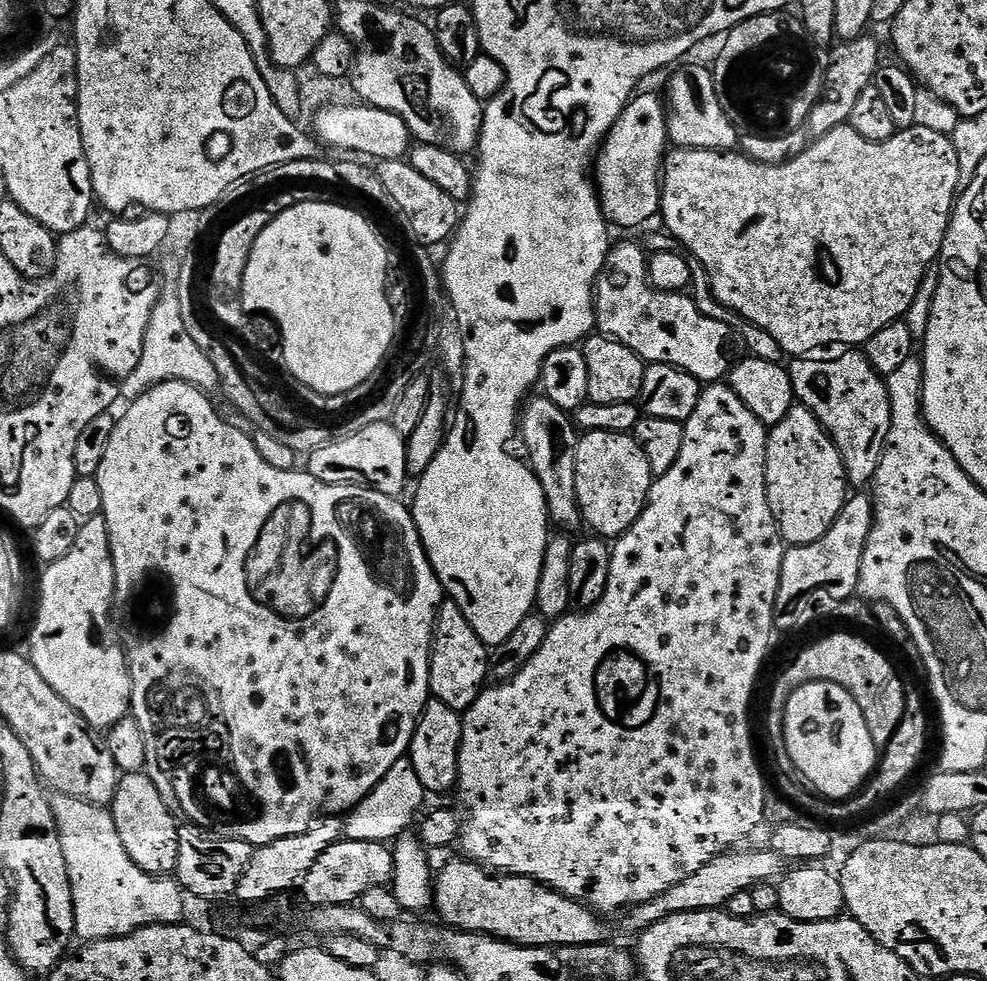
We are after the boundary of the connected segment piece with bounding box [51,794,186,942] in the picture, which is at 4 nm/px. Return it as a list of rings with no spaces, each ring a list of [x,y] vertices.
[[[59,794],[53,795],[51,801],[56,829],[60,832],[62,854],[66,856],[66,870],[70,874],[76,936],[82,938],[81,941],[109,940],[151,924],[178,924],[185,919],[186,896],[179,883],[172,878],[146,874],[146,870],[142,870],[132,861],[130,854],[126,854],[126,846],[122,846],[122,838],[118,838],[111,811],[105,810],[99,804]]]

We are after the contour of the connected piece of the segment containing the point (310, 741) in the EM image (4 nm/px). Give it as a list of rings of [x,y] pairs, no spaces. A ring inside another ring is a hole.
[[[177,380],[162,382],[149,392],[142,393],[127,405],[124,417],[117,419],[95,478],[102,489],[102,515],[108,527],[114,562],[114,620],[117,625],[124,624],[123,643],[126,645],[128,670],[132,674],[130,712],[145,738],[148,777],[154,786],[158,786],[158,794],[162,794],[162,802],[166,802],[166,810],[170,810],[177,825],[218,834],[221,840],[237,840],[259,846],[278,838],[302,834],[307,828],[313,827],[323,808],[328,814],[347,813],[371,794],[396,762],[409,755],[416,724],[430,699],[428,662],[432,655],[432,630],[436,627],[436,615],[442,603],[442,589],[422,541],[415,536],[417,531],[409,505],[404,505],[400,498],[385,499],[382,510],[413,535],[409,543],[414,546],[417,584],[405,595],[408,596],[405,600],[400,597],[403,595],[399,591],[383,591],[368,580],[368,572],[361,564],[359,547],[339,527],[331,527],[327,532],[322,550],[294,548],[294,498],[308,500],[312,506],[316,506],[316,514],[322,516],[324,512],[334,512],[340,505],[347,505],[353,499],[353,489],[318,482],[318,478],[306,470],[287,472],[284,468],[275,468],[256,449],[255,442],[242,429],[227,424],[212,409],[208,400],[211,399],[199,388]],[[162,578],[166,578],[166,582],[175,589],[176,620],[172,621],[164,636],[149,643],[148,627],[153,619],[150,614],[150,592],[160,592]]]

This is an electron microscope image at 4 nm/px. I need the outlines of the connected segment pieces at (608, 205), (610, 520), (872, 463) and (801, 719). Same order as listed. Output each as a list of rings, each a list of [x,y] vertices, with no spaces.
[[[642,92],[628,101],[594,160],[594,183],[604,219],[620,228],[640,228],[647,220],[657,219],[660,210],[662,169],[670,148],[668,113],[661,97]]]
[[[594,430],[579,437],[576,458],[578,504],[583,523],[589,524],[600,538],[623,536],[638,522],[652,489],[654,477],[646,454],[642,454],[642,446],[638,446],[635,435]]]
[[[844,350],[841,356],[833,360],[816,360],[820,358],[796,358],[791,361],[788,373],[794,386],[796,400],[805,408],[809,408],[818,418],[818,422],[830,434],[834,446],[842,454],[844,469],[848,475],[848,483],[853,489],[860,490],[863,484],[871,485],[876,478],[878,462],[882,458],[882,450],[886,446],[886,434],[890,434],[890,398],[888,385],[880,375],[872,369],[870,362],[860,350]]]
[[[814,682],[796,691],[784,711],[784,744],[792,759],[792,768],[800,771],[822,795],[828,796],[824,798],[832,802],[856,795],[878,767],[878,749],[874,738],[870,738],[866,718],[862,718],[858,702],[854,702],[854,698],[850,698],[840,684]]]

